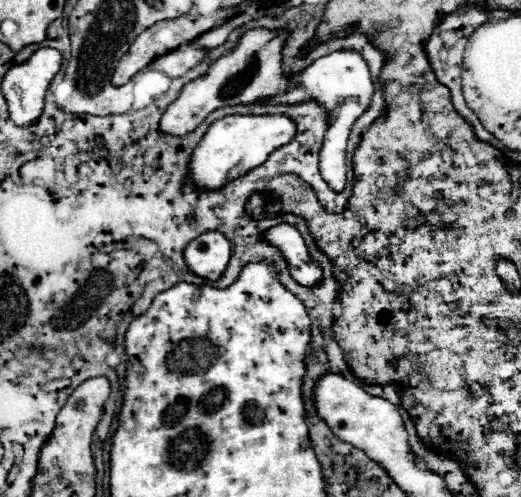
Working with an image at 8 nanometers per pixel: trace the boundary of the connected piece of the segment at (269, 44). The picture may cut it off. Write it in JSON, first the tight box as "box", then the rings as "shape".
{"box":[160,28,374,192],"shape":[[[252,28],[246,30],[230,54],[220,56],[208,68],[208,72],[196,80],[190,80],[176,102],[162,114],[160,128],[174,136],[184,136],[198,128],[204,118],[222,106],[252,104],[270,100],[274,104],[298,104],[298,100],[318,100],[326,104],[330,112],[330,124],[320,150],[320,174],[322,178],[340,192],[346,184],[346,146],[354,122],[368,110],[374,94],[372,76],[368,64],[358,50],[336,50],[312,62],[306,70],[288,76],[282,68],[282,50],[290,36],[290,30]]]}

